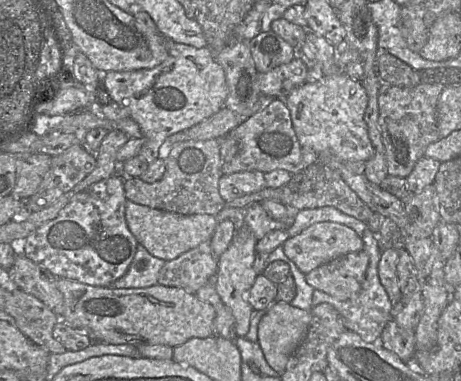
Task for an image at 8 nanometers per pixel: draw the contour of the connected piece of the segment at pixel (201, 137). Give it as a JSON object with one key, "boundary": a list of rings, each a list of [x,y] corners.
{"boundary":[[[260,95],[259,100],[254,105],[239,105],[235,109],[223,106],[217,113],[204,121],[170,135],[160,147],[159,158],[166,161],[173,144],[185,141],[204,141],[227,135],[252,115],[268,107],[274,99]]]}

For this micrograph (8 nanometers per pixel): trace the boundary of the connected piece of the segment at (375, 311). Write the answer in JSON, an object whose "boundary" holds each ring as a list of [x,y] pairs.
{"boundary":[[[366,228],[362,233],[361,238],[364,244],[363,250],[369,256],[369,265],[359,294],[355,298],[340,301],[321,290],[314,289],[312,295],[312,307],[321,303],[332,305],[342,317],[346,330],[356,332],[364,341],[376,345],[376,343],[380,341],[384,327],[392,318],[393,304],[388,297],[387,291],[381,284],[378,275],[381,251],[378,246],[377,235]]]}

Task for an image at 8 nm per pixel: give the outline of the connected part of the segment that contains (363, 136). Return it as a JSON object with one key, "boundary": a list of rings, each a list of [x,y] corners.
{"boundary":[[[344,71],[333,75],[311,77],[303,85],[293,89],[285,99],[290,109],[292,125],[302,146],[315,153],[330,150],[339,159],[367,161],[374,155],[364,120],[368,96],[361,82],[349,77]]]}

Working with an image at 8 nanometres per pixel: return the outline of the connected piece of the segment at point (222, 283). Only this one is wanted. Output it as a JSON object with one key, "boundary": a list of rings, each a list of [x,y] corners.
{"boundary":[[[245,223],[238,229],[235,226],[234,237],[217,262],[215,276],[216,291],[235,319],[235,331],[238,337],[245,337],[248,333],[250,320],[254,311],[248,301],[248,292],[257,277],[257,273],[254,270],[257,241],[253,232]]]}

